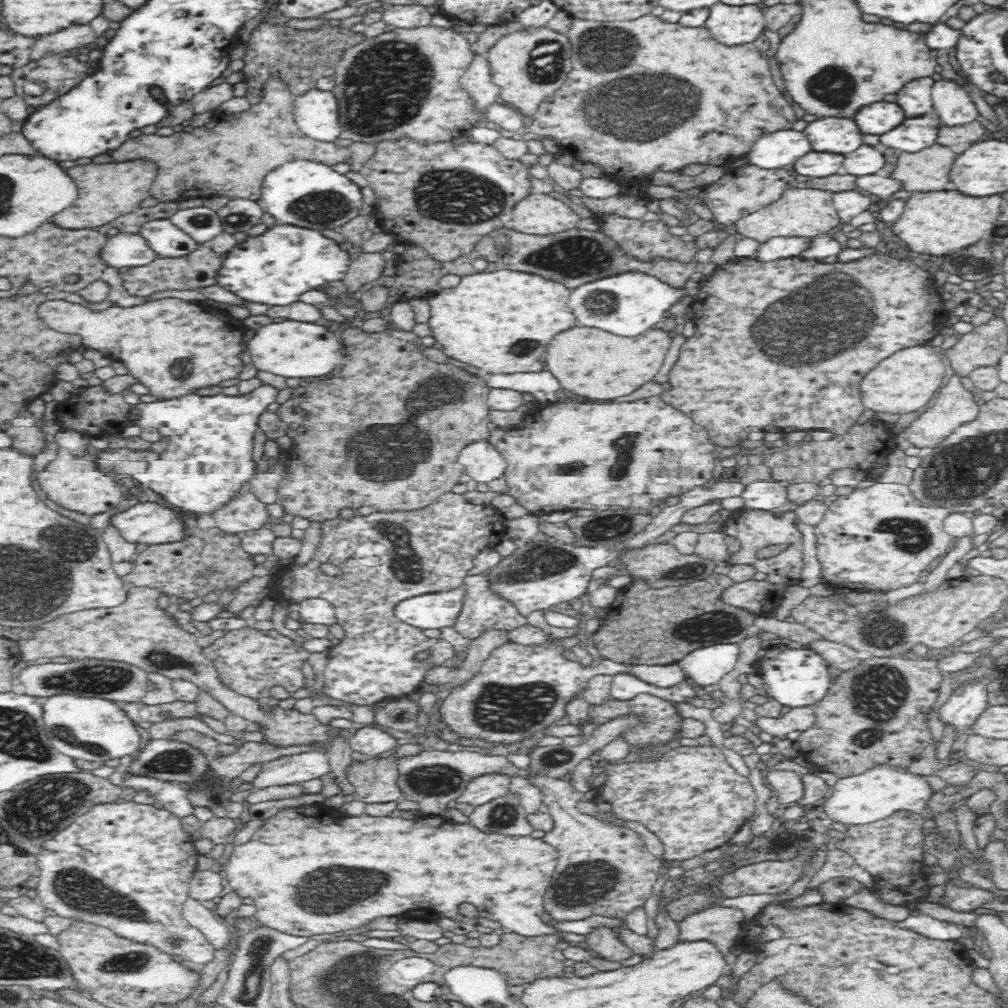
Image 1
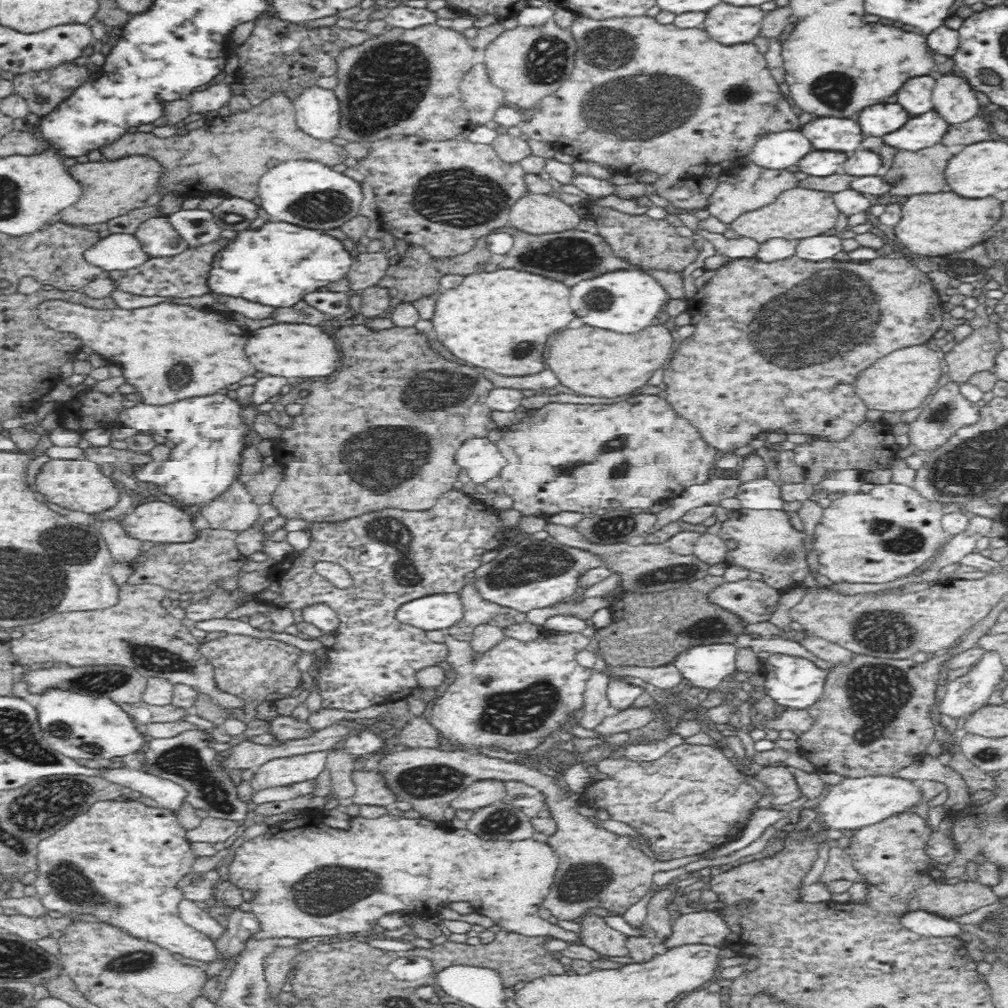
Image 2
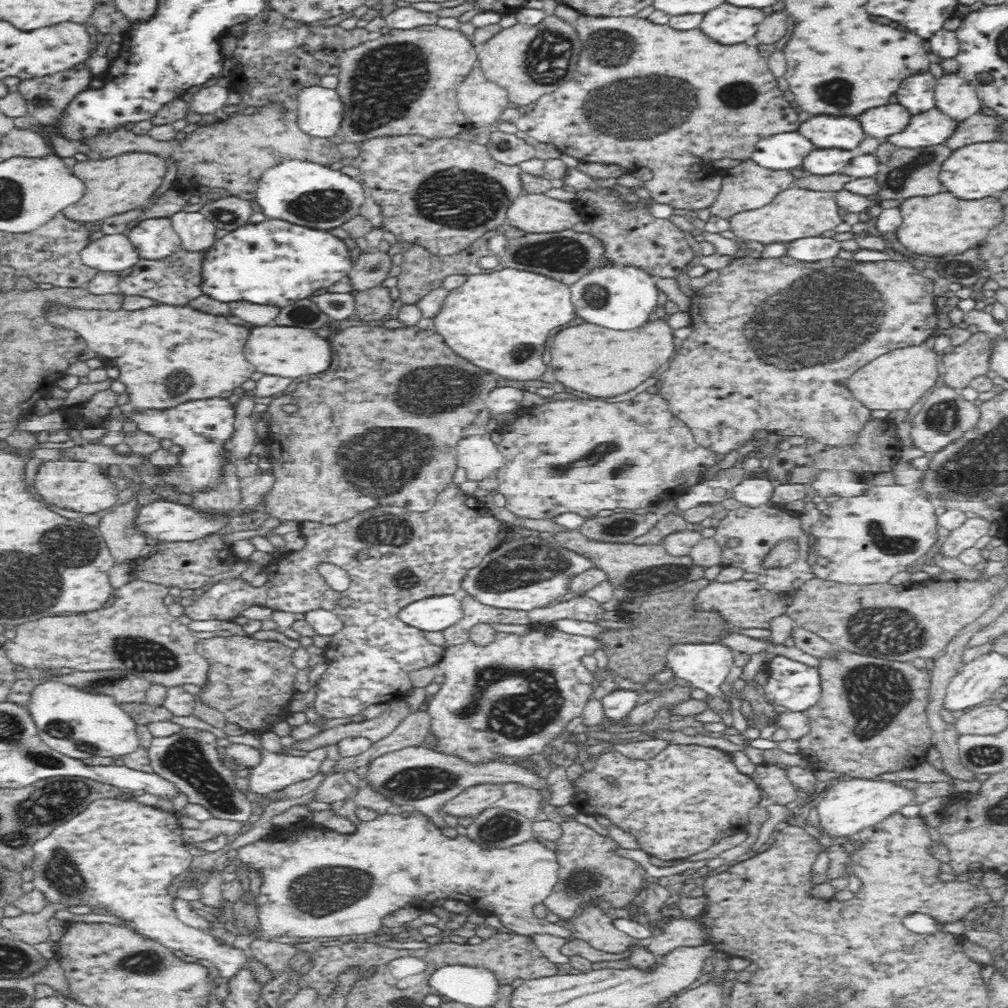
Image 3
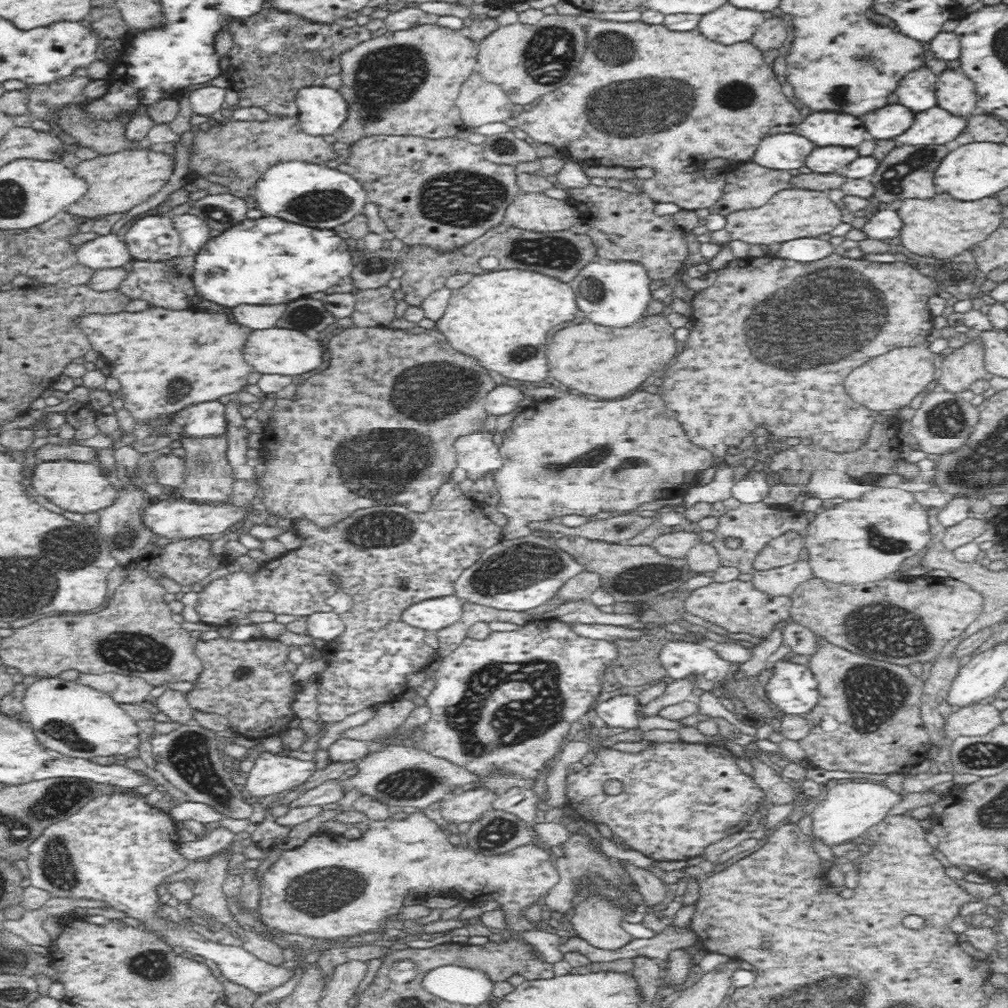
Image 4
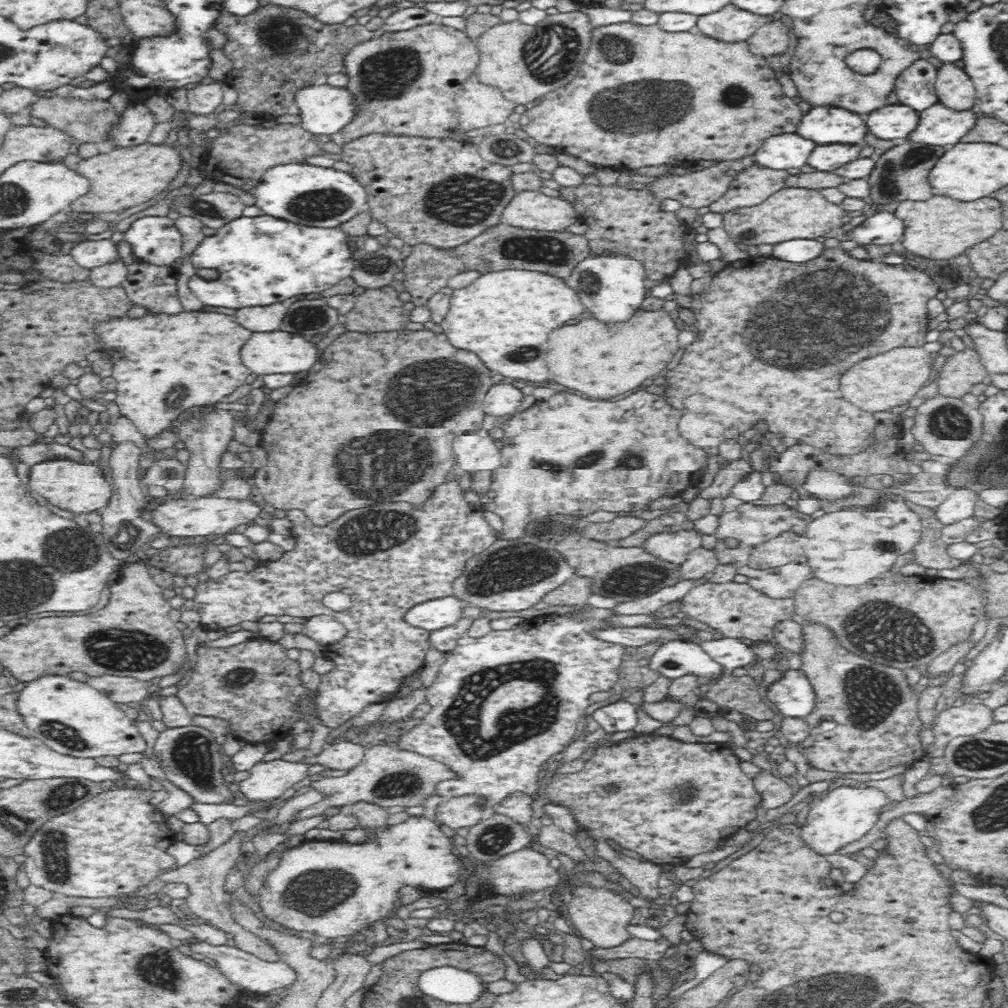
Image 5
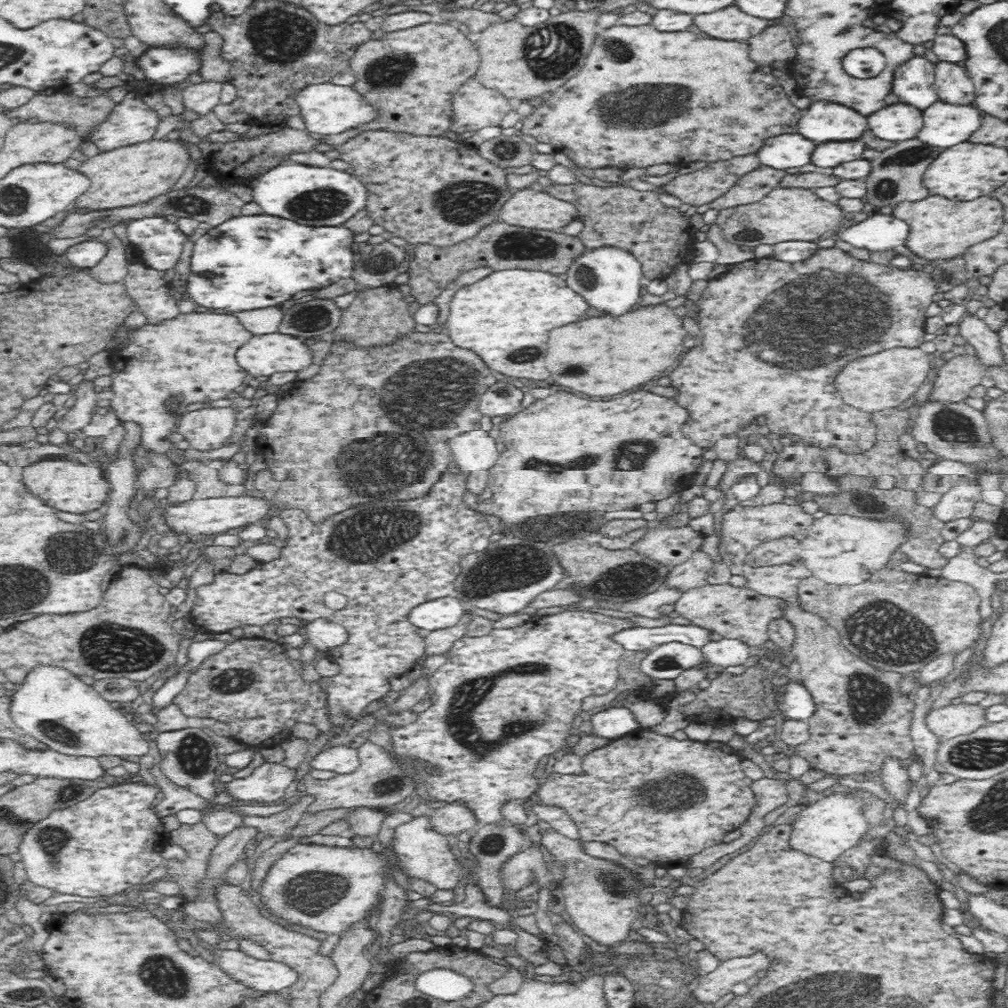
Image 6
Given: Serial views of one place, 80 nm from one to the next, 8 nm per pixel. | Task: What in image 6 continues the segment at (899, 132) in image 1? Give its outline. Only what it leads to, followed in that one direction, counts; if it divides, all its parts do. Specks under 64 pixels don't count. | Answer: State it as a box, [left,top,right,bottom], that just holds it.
[918,102,984,148]

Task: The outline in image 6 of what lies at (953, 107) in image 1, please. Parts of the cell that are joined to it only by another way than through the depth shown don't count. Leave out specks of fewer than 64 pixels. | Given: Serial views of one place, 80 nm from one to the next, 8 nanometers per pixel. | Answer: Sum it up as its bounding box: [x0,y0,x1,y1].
[934,61,977,104]

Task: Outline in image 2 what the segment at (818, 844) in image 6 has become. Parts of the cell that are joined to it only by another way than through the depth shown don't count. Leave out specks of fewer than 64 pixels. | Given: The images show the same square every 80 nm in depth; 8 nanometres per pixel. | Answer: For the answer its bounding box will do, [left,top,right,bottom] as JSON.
[815,775,921,834]

